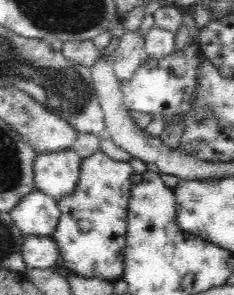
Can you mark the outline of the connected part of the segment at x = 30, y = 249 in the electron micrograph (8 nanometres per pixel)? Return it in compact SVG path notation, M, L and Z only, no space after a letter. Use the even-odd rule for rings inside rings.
M23 234L24 247L21 257L26 267L37 269L55 269L61 262L57 244L52 237L30 236Z

